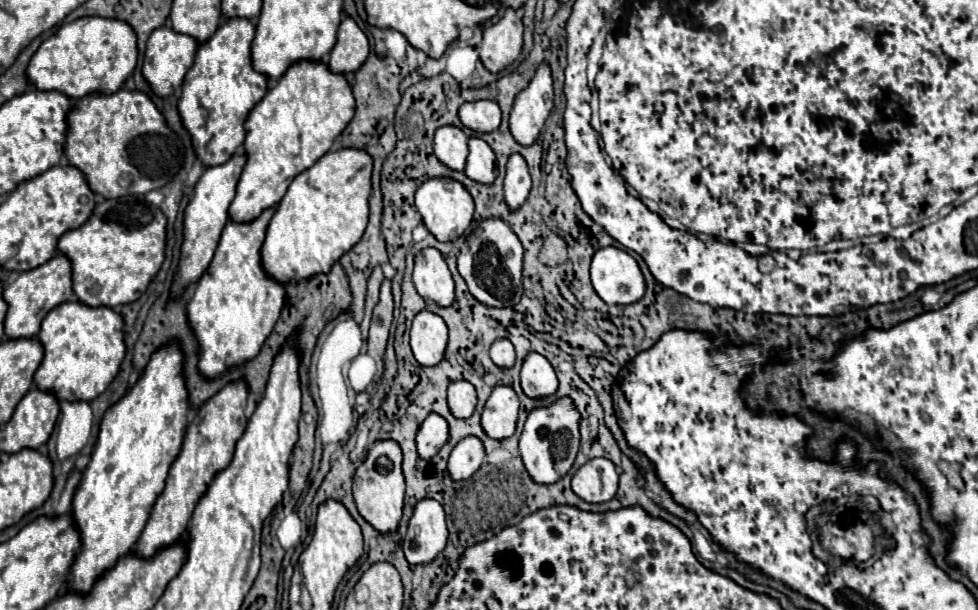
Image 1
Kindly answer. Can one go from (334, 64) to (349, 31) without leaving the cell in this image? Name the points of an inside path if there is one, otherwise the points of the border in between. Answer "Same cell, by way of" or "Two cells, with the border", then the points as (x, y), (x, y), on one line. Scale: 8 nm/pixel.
Same cell, by way of (341, 46)

